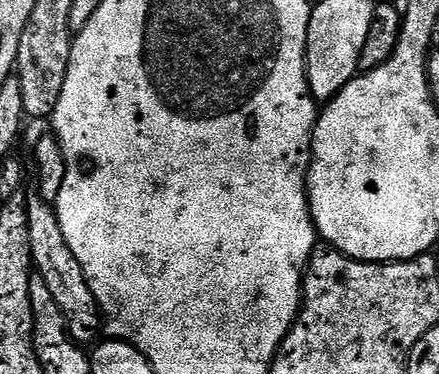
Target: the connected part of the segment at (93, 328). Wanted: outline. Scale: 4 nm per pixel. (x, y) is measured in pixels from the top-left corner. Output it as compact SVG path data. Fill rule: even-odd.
M33 196L26 201L25 207L34 271L39 276L43 276L43 284L47 284L55 304L59 304L59 312L63 312L65 327L69 330L70 338L78 344L96 343L103 334L103 315L87 284L87 276L83 276L79 260L75 260L75 252L71 252L63 236L63 228L59 228L54 203L48 202L46 198Z

